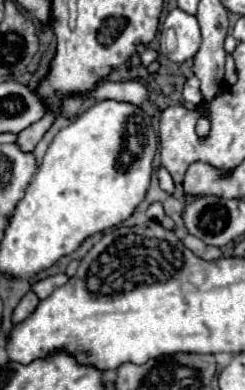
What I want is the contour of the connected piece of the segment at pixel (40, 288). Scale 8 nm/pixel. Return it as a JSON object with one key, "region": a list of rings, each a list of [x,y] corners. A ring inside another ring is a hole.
{"region":[[[60,273],[60,275],[54,275],[54,277],[48,277],[48,279],[42,279],[34,285],[34,293],[38,295],[38,299],[46,299],[56,287],[64,285],[68,281],[66,273]]]}

